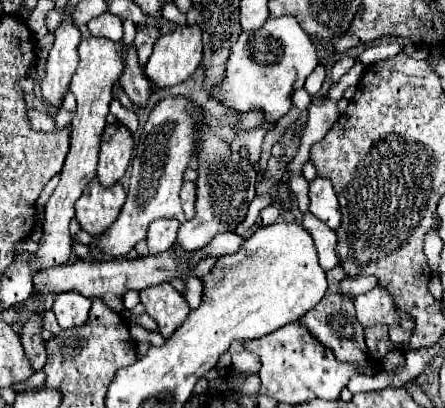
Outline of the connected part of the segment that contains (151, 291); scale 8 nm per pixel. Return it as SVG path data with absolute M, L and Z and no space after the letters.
M158 284L142 290L140 302L144 304L146 314L156 320L162 338L170 338L190 312L182 294L176 292L170 284Z

